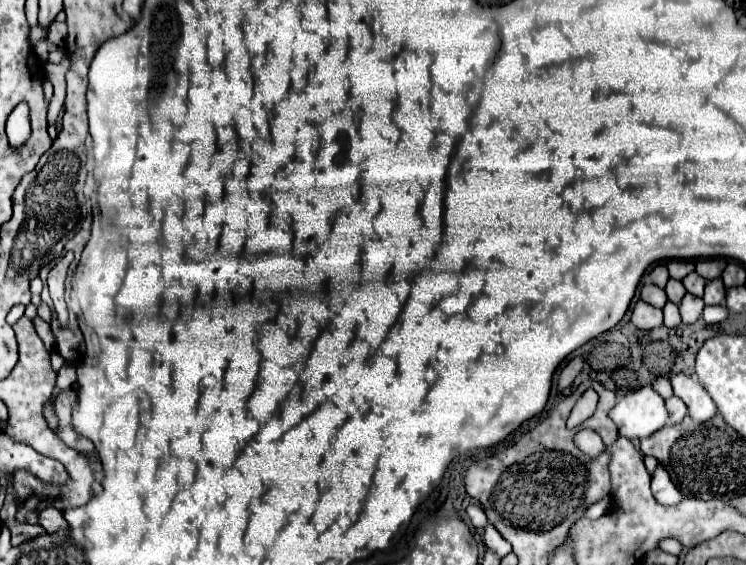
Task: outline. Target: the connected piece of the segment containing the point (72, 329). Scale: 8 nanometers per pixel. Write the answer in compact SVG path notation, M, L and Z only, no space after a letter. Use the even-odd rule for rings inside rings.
M51 262L51 263L49 263L48 265L43 266L43 267L41 268L40 272L39 272L39 277L41 278L41 280L42 280L43 283L44 283L44 287L43 287L43 290L42 290L42 292L41 292L41 299L42 299L42 301L44 301L44 302L48 302L48 305L49 305L50 308L53 310L53 312L52 312L53 316L52 316L52 321L51 321L51 330L53 330L53 336L55 336L55 342L57 342L57 352L59 352L59 354L61 354L61 356L63 356L63 358L65 358L65 362L67 362L67 364L73 364L73 358L75 358L75 366L77 366L77 362L79 362L79 360L81 360L81 342L83 342L83 334L81 334L81 330L79 330L79 326L77 326L77 318L75 318L75 314L73 314L73 312L71 312L71 316L69 316L69 324L67 324L67 330L63 330L63 328L61 328L61 324L59 324L59 322L57 322L57 315L56 315L56 313L55 313L55 311L54 311L54 309L53 309L52 300L51 300L51 298L50 298L49 290L48 290L48 287L47 287L47 284L46 284L48 272L49 272L49 270L51 270L51 268L52 268L53 266L54 266L54 265L52 265L52 262Z

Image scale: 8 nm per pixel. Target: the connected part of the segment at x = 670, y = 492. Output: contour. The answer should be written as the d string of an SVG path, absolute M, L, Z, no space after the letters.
M659 464L651 476L651 490L653 490L653 496L659 504L677 504L681 502L681 492L675 488L675 484L671 482L669 474L665 472L665 468Z

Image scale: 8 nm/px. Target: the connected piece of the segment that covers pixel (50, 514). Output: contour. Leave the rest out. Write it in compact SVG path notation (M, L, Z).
M45 508L41 514L39 514L39 524L45 528L47 534L55 534L59 530L69 530L69 524L67 520L63 518L63 512L59 512L57 508Z

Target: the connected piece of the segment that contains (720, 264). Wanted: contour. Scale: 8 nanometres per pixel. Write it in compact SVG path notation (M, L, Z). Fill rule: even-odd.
M715 258L715 260L697 260L697 262L695 262L695 270L697 270L705 280L719 278L721 272L725 270L725 266L727 266L727 260L725 260L725 258Z

